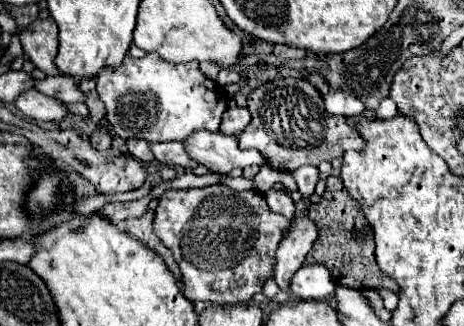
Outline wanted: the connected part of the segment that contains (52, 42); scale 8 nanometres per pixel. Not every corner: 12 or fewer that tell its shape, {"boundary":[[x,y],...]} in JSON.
{"boundary":[[35,20],[19,32],[23,52],[57,74],[57,24]]}

